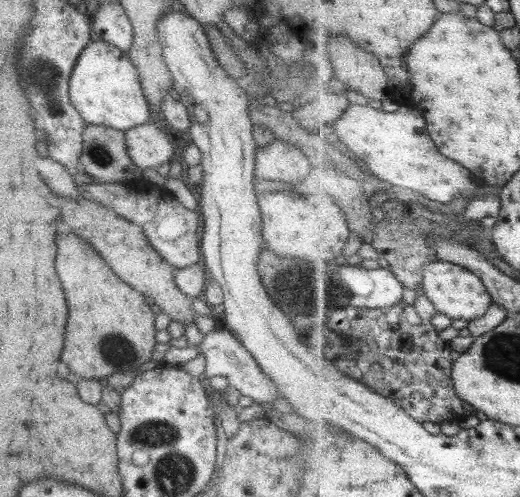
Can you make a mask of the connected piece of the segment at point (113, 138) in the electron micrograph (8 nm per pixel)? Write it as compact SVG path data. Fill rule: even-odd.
M87 125L84 129L80 163L87 174L102 183L128 182L128 175L136 168L126 148L125 132L104 125Z

